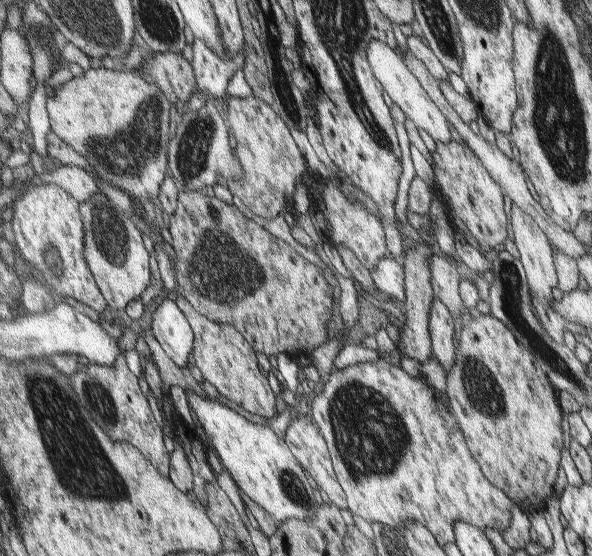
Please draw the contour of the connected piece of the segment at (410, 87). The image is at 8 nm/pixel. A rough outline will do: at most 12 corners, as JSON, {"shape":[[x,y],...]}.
{"shape":[[372,39],[367,64],[405,118],[447,144],[446,118],[396,50]]}

